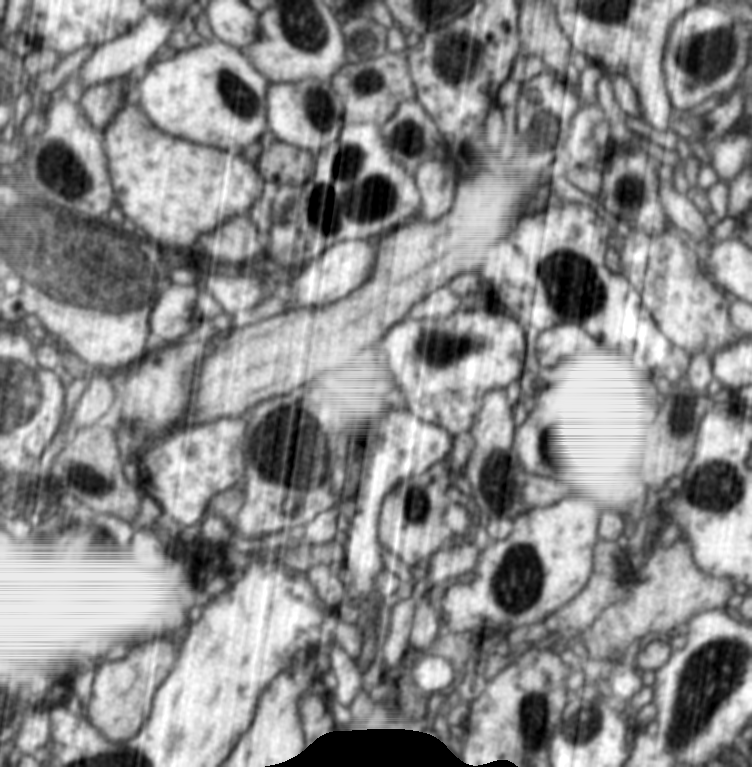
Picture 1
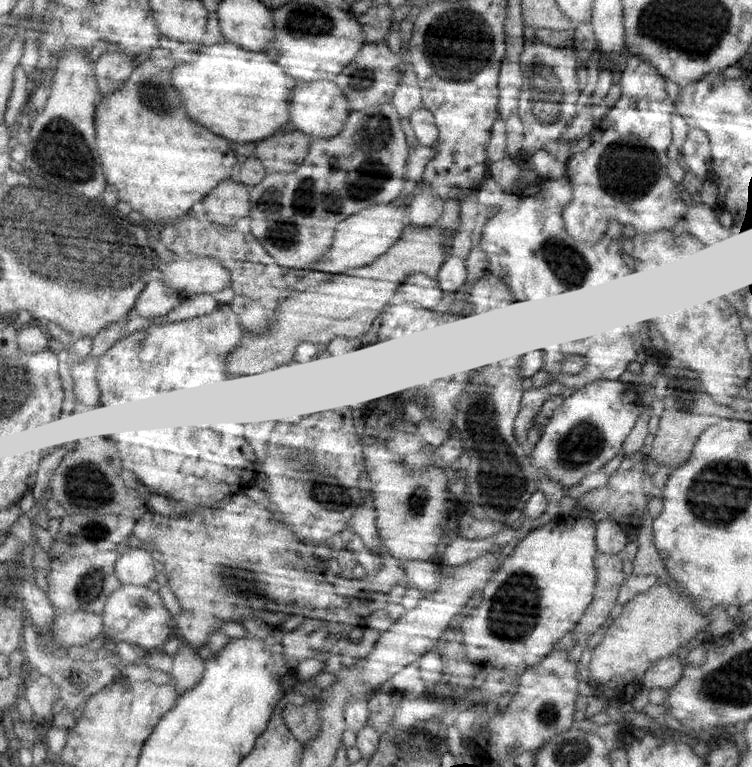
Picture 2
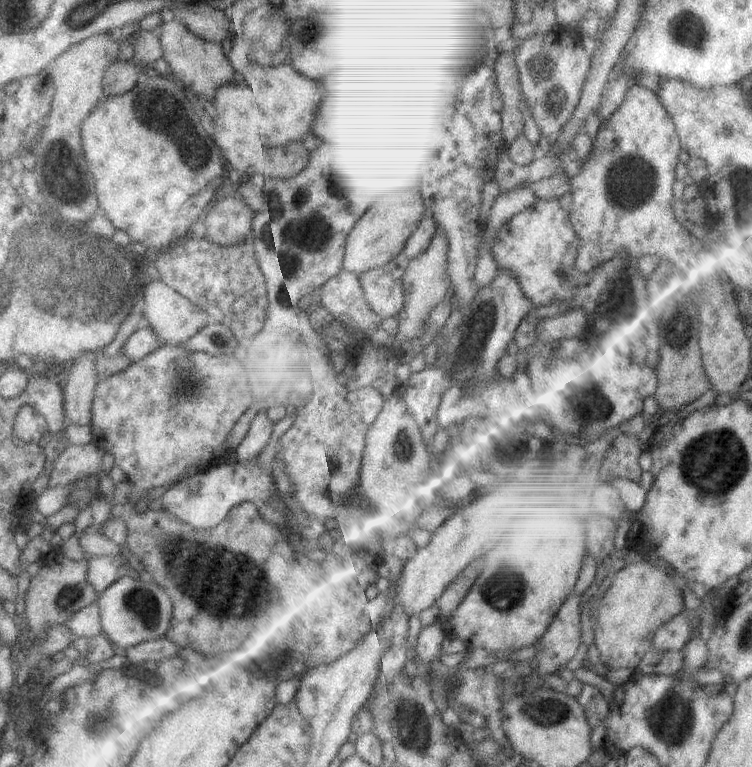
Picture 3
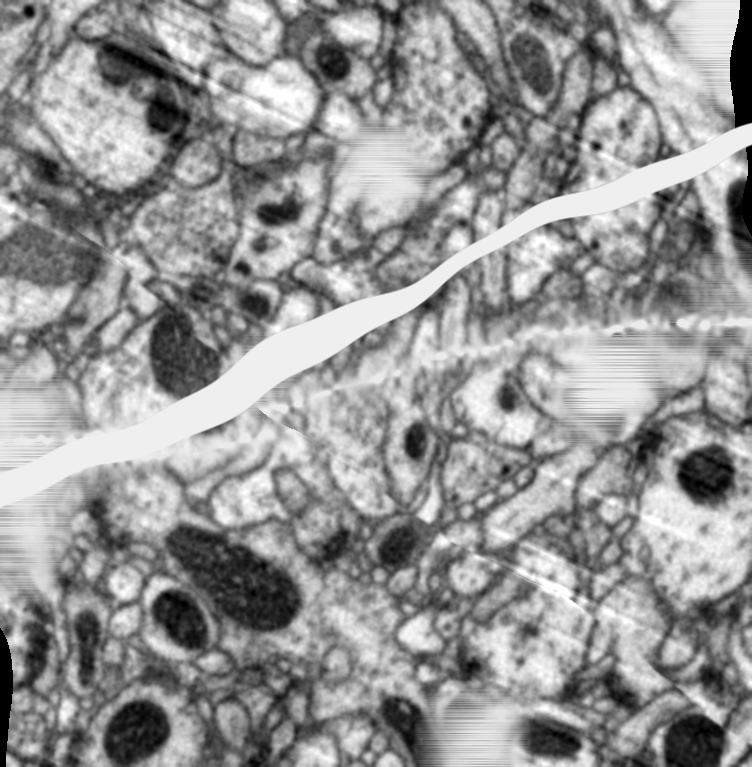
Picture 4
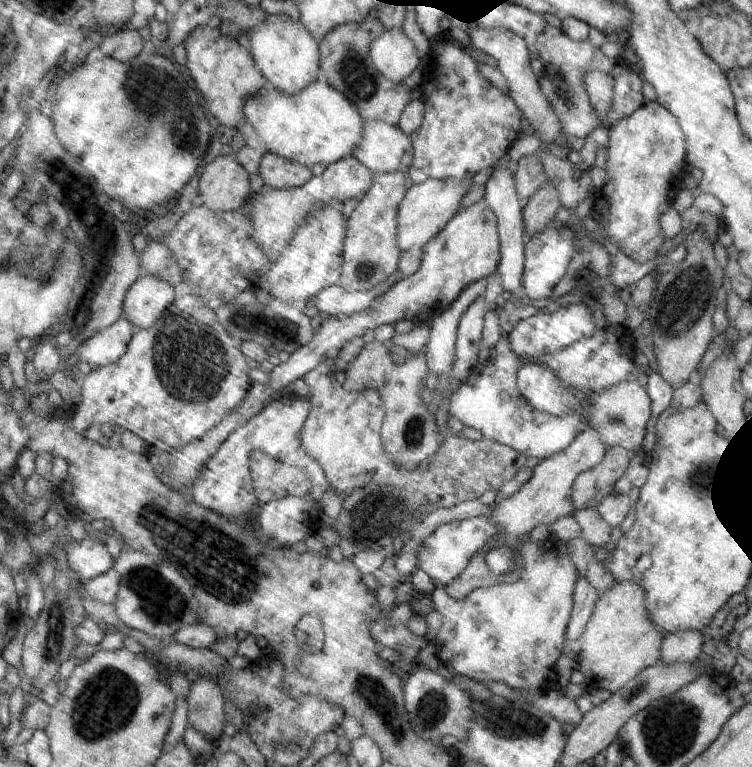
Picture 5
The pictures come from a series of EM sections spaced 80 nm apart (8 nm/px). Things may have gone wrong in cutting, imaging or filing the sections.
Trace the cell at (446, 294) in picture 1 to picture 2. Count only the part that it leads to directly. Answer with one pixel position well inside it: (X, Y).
(418, 289)

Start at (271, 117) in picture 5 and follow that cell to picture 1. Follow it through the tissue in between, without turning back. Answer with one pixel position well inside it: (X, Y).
(212, 96)

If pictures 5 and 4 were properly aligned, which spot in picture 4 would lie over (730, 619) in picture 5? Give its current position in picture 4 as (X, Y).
(730, 615)

